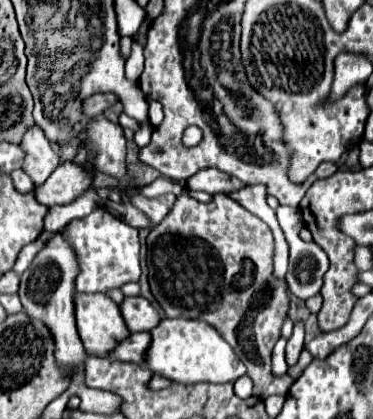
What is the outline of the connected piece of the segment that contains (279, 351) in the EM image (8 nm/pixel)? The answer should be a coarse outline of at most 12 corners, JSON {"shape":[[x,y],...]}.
{"shape":[[281,337],[273,349],[273,375],[287,373],[285,339]]}

